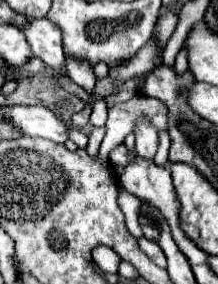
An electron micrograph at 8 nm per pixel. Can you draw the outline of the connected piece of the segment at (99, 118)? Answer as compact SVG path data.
M103 100L97 101L90 115L91 124L98 127L105 125L106 114L108 114L106 103Z

